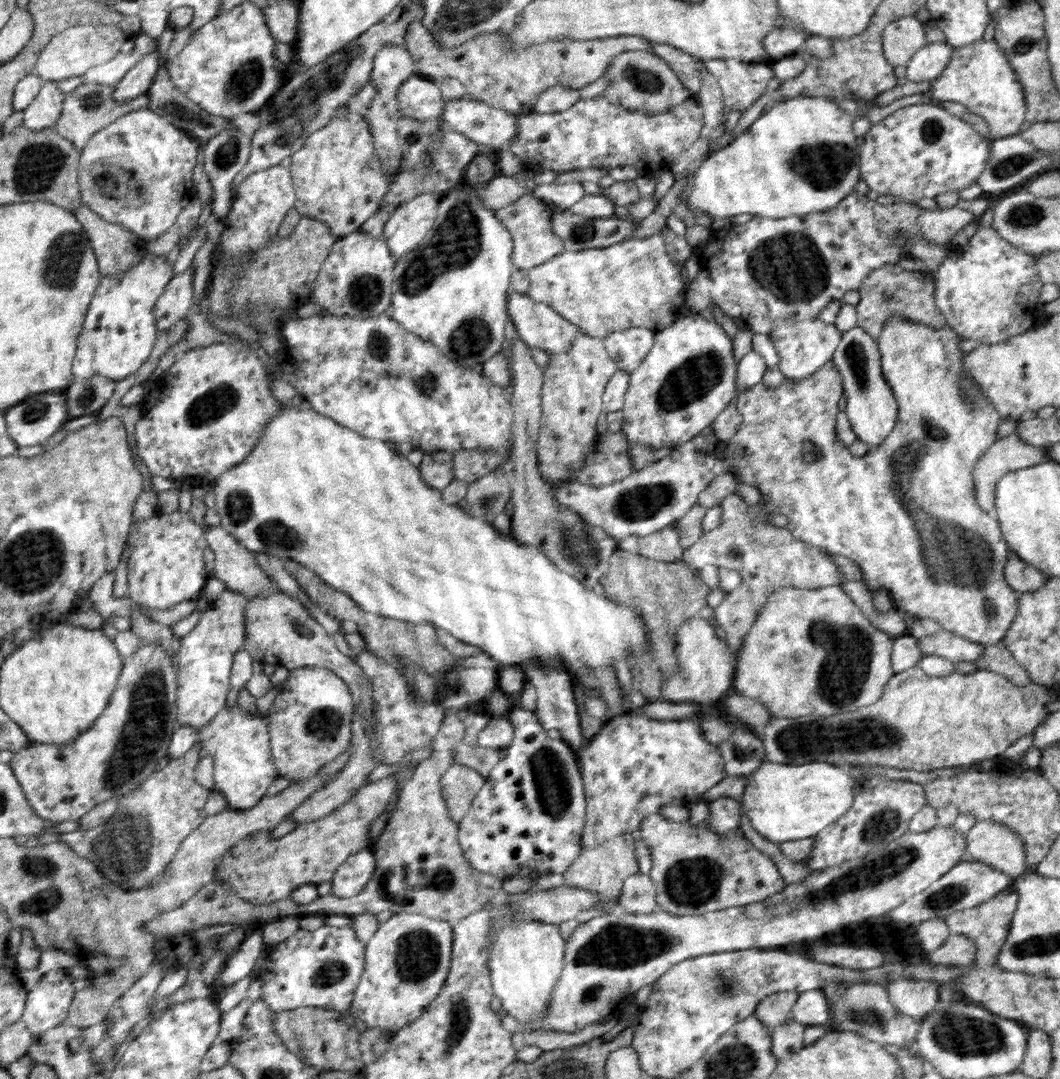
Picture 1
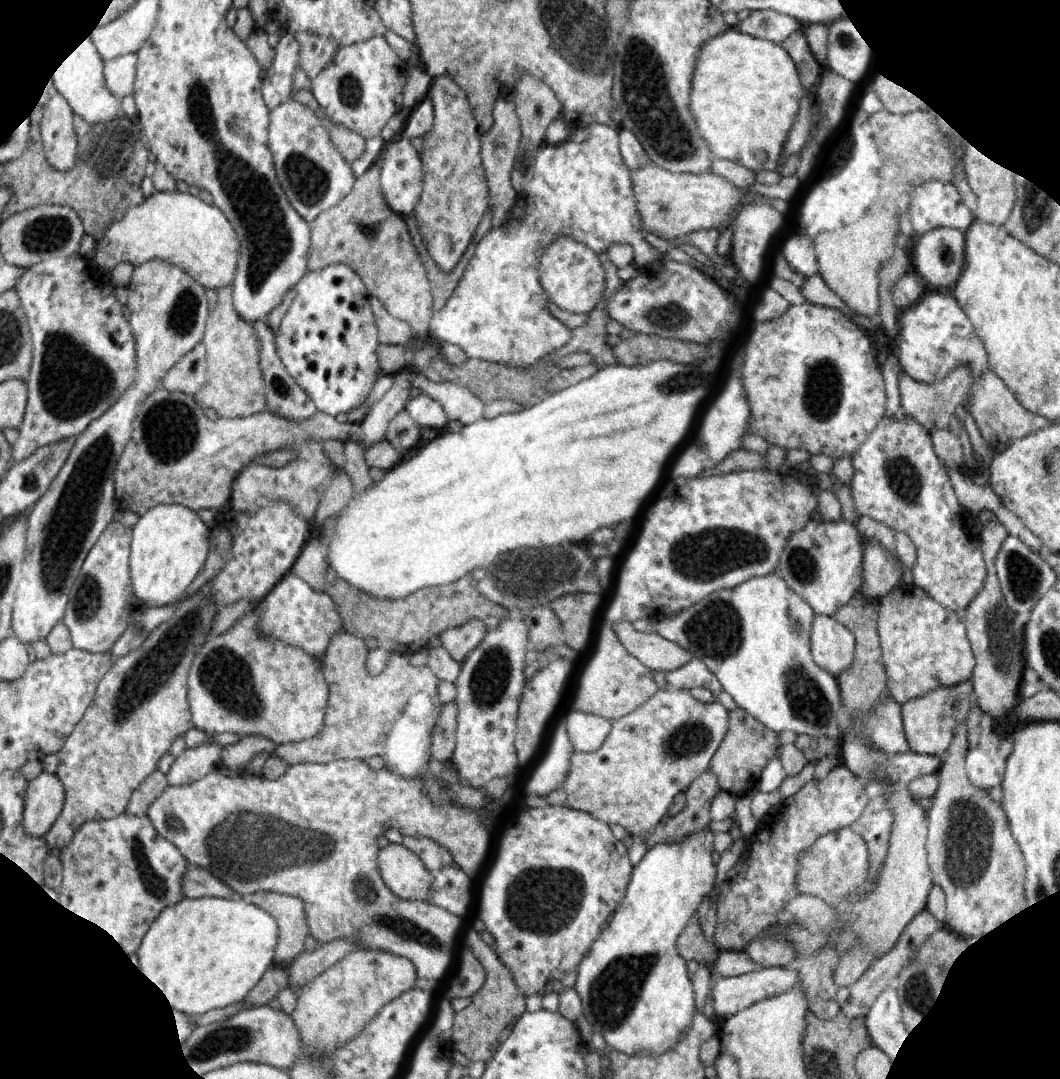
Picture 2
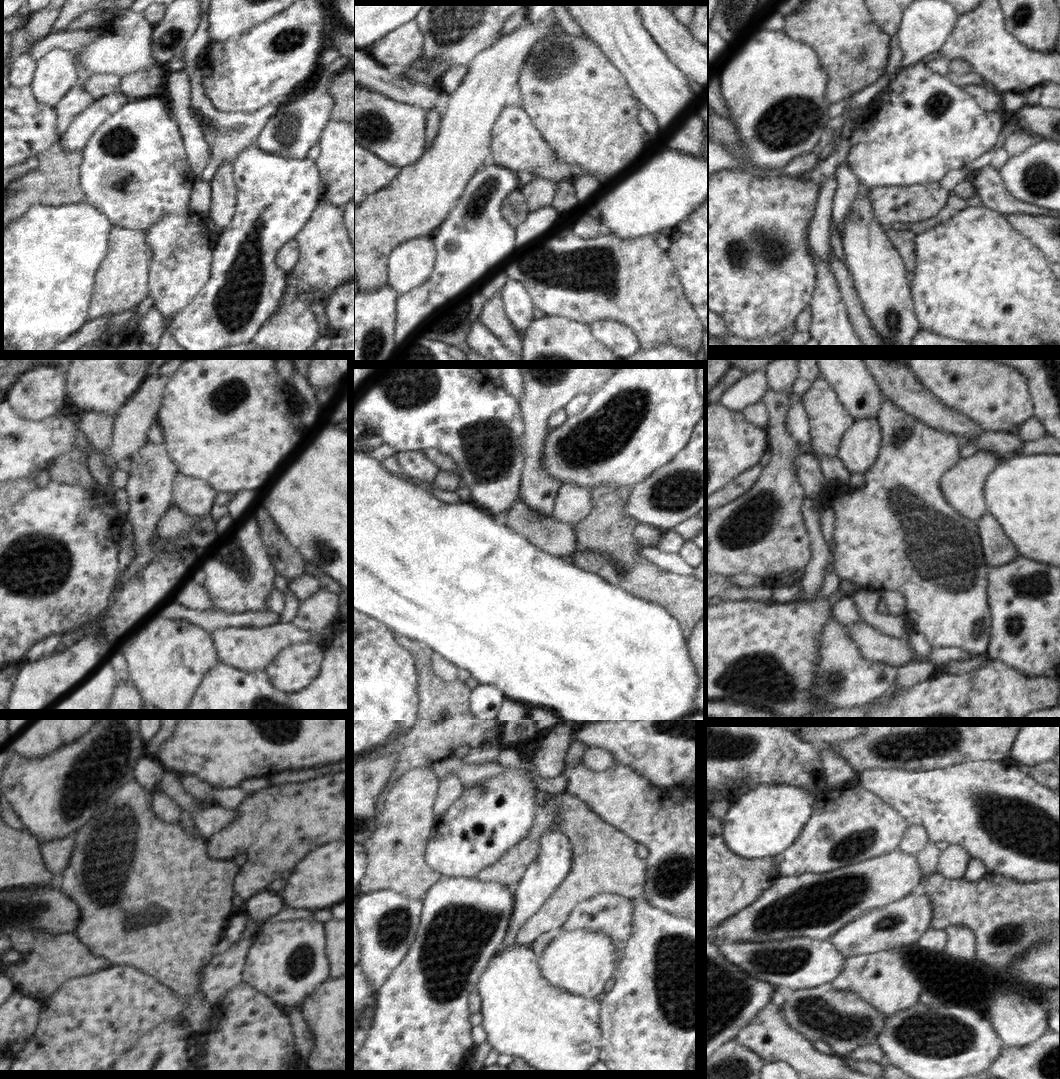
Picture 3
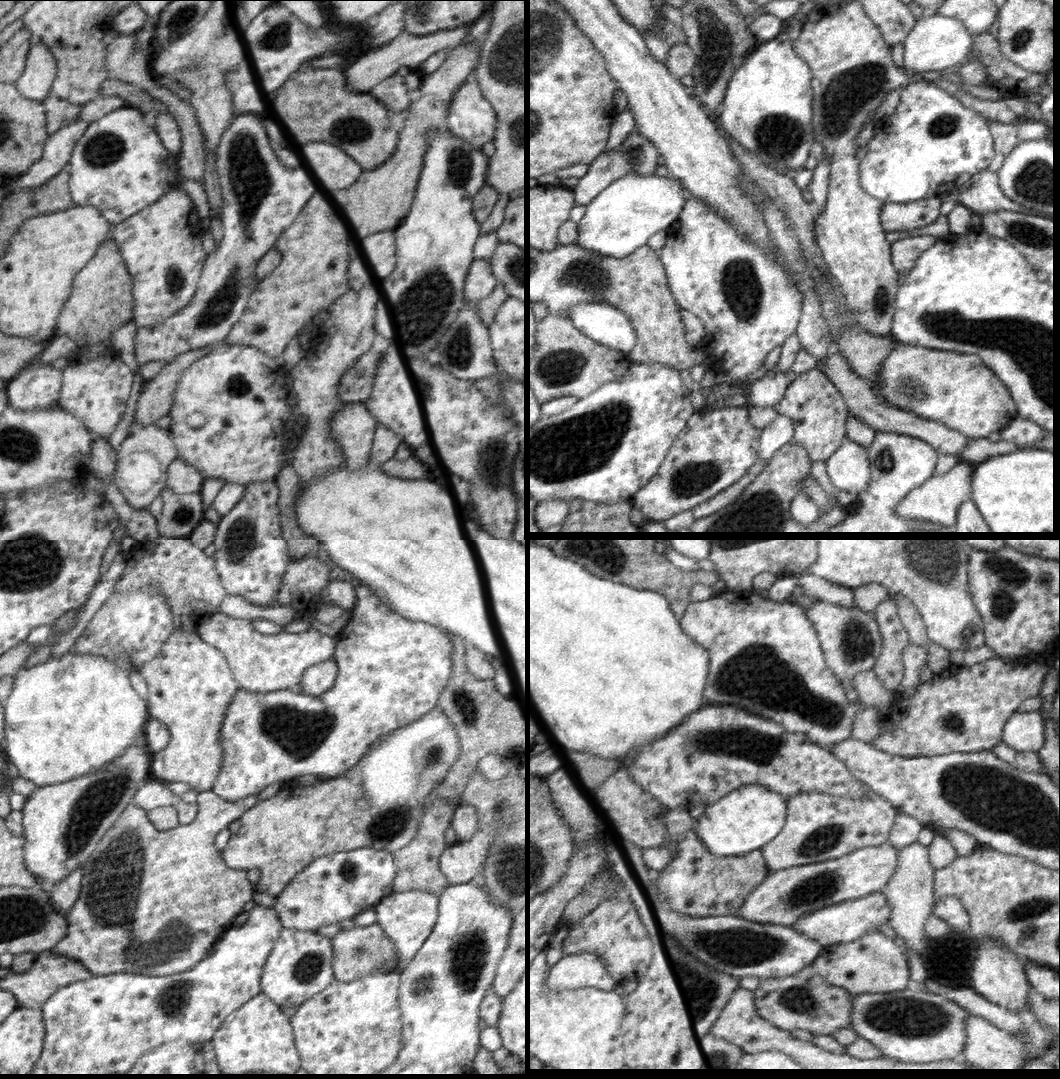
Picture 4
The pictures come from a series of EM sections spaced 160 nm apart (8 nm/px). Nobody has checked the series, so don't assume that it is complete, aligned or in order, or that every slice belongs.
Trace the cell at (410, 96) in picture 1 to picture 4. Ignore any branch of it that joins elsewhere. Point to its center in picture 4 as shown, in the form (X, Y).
(315, 106)

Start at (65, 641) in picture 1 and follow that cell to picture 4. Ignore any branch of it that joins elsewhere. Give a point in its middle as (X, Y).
(76, 714)

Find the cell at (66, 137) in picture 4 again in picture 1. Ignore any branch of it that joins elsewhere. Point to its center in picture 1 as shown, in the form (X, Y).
(138, 81)

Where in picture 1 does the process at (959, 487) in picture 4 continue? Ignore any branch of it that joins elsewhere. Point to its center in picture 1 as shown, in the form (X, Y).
(1010, 454)

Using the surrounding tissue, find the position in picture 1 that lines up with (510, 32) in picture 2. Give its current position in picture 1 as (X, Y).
(168, 902)

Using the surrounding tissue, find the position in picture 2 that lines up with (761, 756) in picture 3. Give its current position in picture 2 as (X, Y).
(220, 574)

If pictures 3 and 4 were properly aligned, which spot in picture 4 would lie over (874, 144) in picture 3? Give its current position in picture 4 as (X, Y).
(873, 164)

